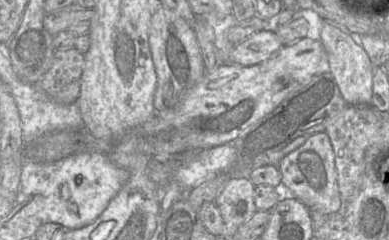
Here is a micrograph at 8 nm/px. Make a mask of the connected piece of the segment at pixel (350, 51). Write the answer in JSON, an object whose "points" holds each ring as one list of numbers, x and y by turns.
{"points":[[325,20,321,29,320,41,327,54,329,71,334,76,348,105,370,104,373,95,373,64,364,48,353,35]]}

